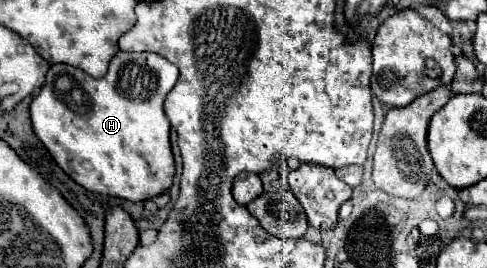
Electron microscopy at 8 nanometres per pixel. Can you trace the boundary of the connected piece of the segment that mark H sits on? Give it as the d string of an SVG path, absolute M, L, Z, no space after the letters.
M118 52L104 78L90 78L80 68L68 64L52 64L46 84L32 100L32 126L44 142L56 164L80 186L90 192L118 196L140 202L150 200L172 186L174 158L170 150L170 122L164 114L164 98L178 80L178 68L158 54Z

